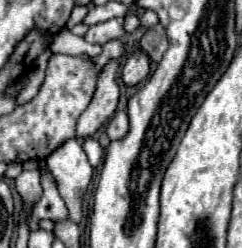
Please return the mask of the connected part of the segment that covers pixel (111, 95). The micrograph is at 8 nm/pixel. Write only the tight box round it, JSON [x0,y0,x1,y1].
[75,59,119,139]

